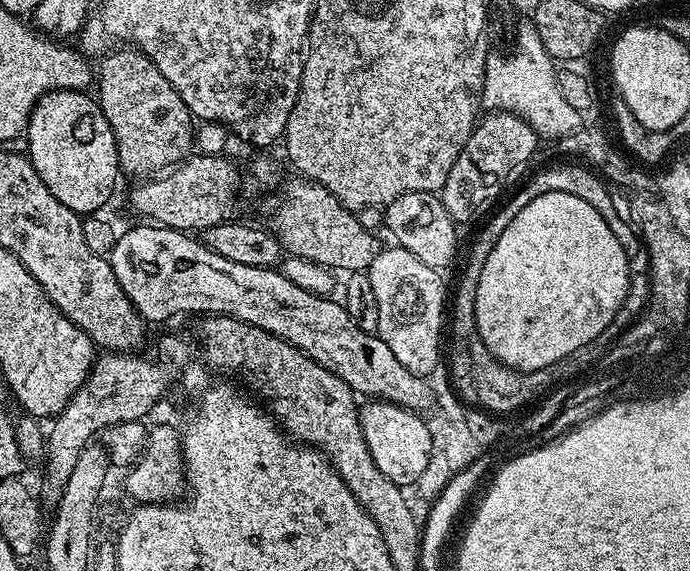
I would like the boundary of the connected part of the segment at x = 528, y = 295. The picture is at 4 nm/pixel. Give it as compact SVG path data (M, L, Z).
M561 192L538 194L538 198L534 198L534 202L522 206L522 210L518 210L518 214L514 214L510 226L506 226L506 230L502 230L498 242L494 242L494 250L490 250L490 258L486 258L486 266L482 266L482 278L478 278L478 298L474 304L476 329L481 342L490 350L490 354L506 367L513 368L515 372L542 370L546 366L566 358L566 354L574 354L574 350L578 350L578 346L586 346L586 342L598 338L598 334L602 334L602 330L606 330L606 326L612 324L614 314L618 314L629 286L628 255L622 242L618 242L618 238L614 238L614 230L610 230L606 218L602 218L602 214L598 214L598 210L594 210L594 206L590 206L590 202L585 202L582 198L574 198L574 194L562 194Z

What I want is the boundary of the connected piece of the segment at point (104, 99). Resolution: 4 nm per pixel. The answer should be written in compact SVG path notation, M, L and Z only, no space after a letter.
M120 46L107 53L99 64L98 103L114 130L120 171L125 177L155 178L193 155L192 112L186 102L182 102L178 90L162 78L162 70L150 62L146 53L135 46Z

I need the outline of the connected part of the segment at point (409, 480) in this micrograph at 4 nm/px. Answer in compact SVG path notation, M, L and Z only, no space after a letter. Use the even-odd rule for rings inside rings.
M372 400L365 404L368 405L360 408L360 425L366 446L370 446L374 466L378 466L390 482L401 486L415 485L430 459L431 436L425 417L419 411L389 404L387 400Z

